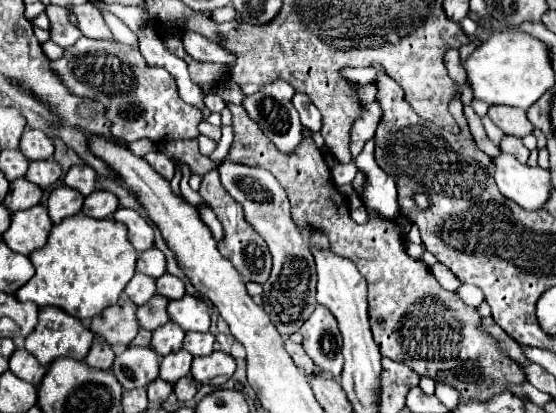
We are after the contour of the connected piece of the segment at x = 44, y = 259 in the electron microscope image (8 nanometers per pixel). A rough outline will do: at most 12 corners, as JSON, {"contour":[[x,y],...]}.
{"contour":[[78,212],[30,254],[16,298],[80,320],[136,272],[124,224]]}

